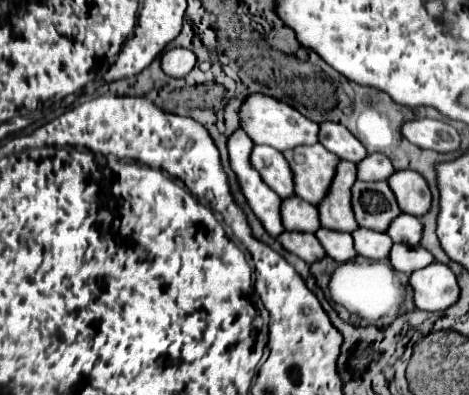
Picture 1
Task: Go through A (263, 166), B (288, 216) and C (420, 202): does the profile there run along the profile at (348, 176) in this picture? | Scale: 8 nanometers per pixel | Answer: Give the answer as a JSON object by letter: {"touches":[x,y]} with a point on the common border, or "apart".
{"A":"apart","B":{"touches":[318,216]},"C":"apart"}

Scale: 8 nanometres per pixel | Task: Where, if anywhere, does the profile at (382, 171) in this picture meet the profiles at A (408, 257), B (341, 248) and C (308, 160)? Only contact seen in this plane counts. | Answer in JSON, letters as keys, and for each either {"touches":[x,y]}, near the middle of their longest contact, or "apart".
{"A":"apart","B":"apart","C":"apart"}

